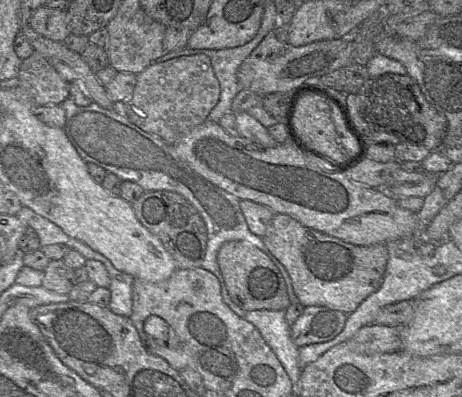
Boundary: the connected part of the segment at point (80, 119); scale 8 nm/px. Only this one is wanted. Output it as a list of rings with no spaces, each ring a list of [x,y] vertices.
[[[70,97],[61,103],[61,107],[65,111],[65,124],[63,130],[65,131],[69,141],[74,146],[80,157],[86,163],[96,164],[107,173],[116,175],[122,182],[131,181],[141,186],[145,192],[149,191],[171,191],[180,194],[187,201],[189,201],[200,214],[203,219],[208,235],[207,249],[205,259],[202,264],[202,269],[208,270],[214,274],[221,285],[221,296],[224,303],[240,318],[246,320],[246,311],[237,306],[230,298],[224,278],[221,274],[219,265],[217,263],[217,254],[221,246],[228,241],[245,241],[263,251],[269,256],[271,261],[279,269],[285,284],[287,285],[287,293],[292,304],[299,303],[292,287],[292,280],[286,268],[269,252],[262,241],[261,237],[254,235],[248,228],[243,213],[240,209],[240,199],[236,196],[226,192],[205,178],[195,173],[186,163],[184,163],[176,154],[172,144],[164,141],[161,137],[155,134],[145,132],[136,125],[134,125],[128,117],[121,111],[114,108],[103,108],[95,102],[87,106],[78,106]]]

